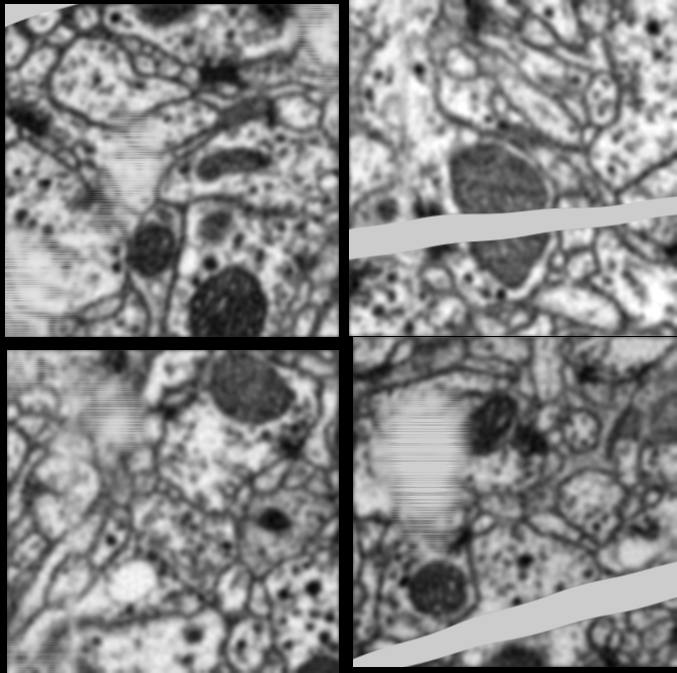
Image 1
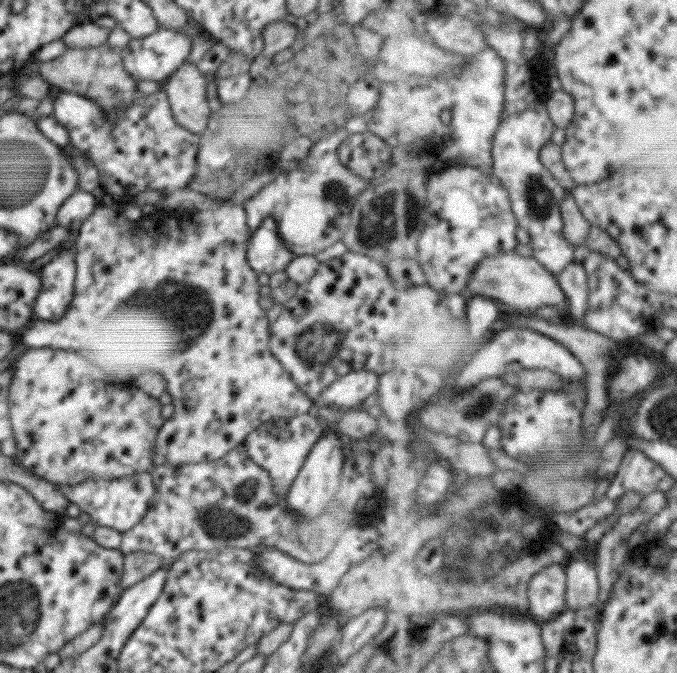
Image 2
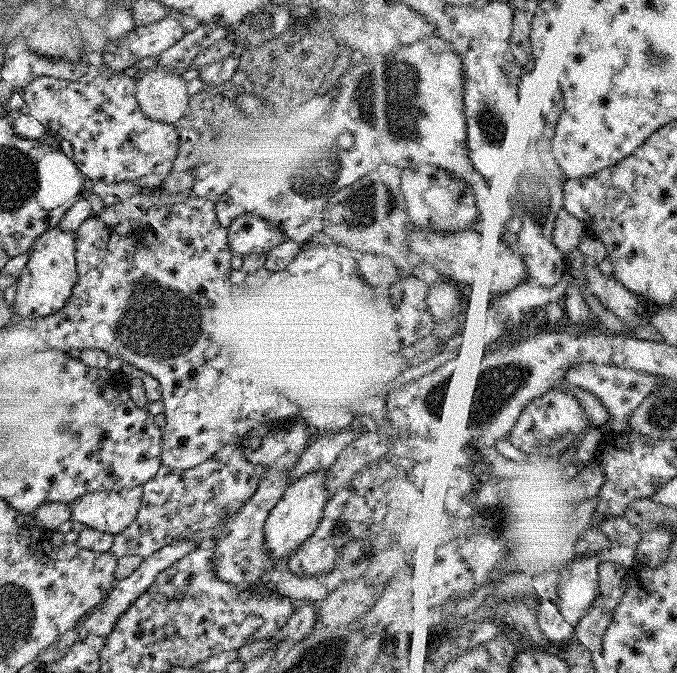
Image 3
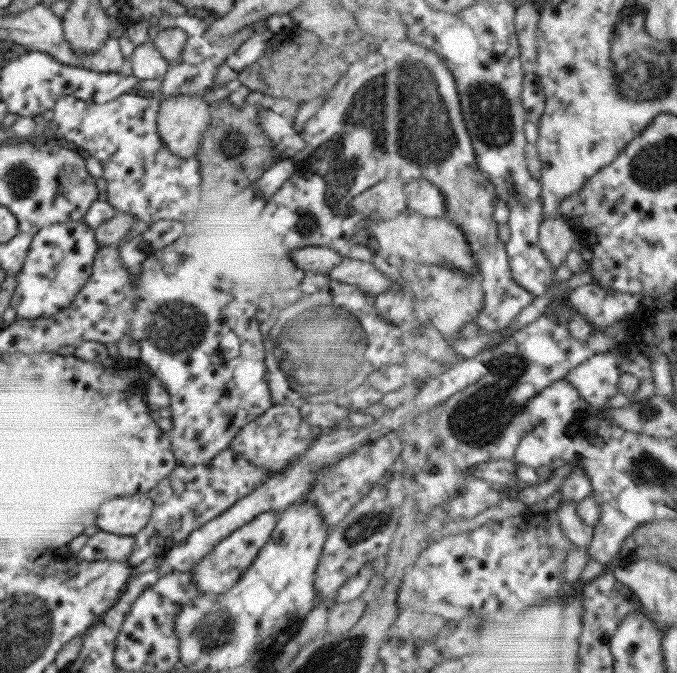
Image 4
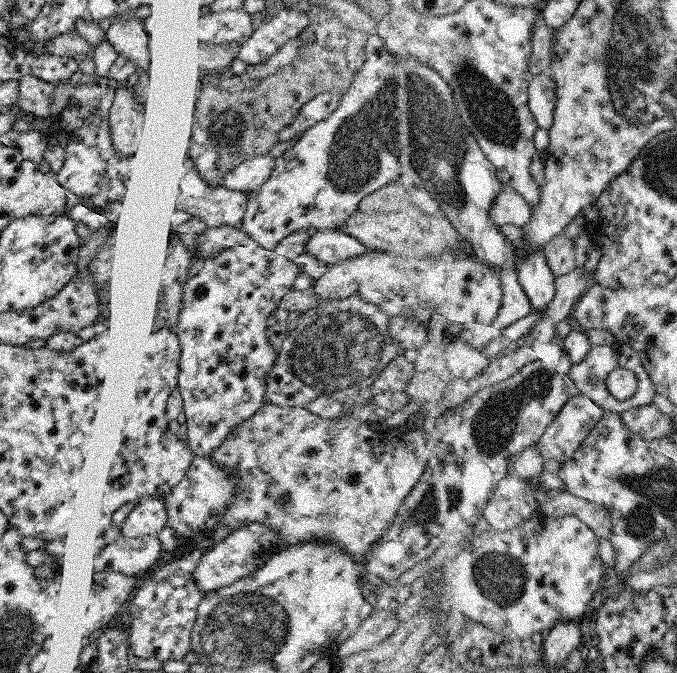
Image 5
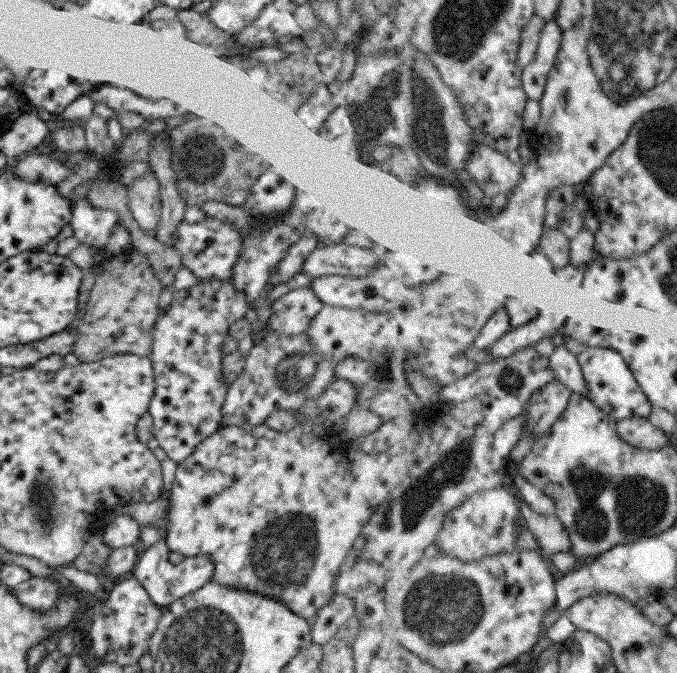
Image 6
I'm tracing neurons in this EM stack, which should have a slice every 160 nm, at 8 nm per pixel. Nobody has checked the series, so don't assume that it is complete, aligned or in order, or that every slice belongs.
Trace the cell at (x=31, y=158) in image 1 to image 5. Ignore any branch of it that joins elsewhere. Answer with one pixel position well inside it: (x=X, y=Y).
(x=6, y=612)

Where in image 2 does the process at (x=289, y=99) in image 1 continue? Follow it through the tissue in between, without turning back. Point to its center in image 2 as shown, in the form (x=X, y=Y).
(x=279, y=446)

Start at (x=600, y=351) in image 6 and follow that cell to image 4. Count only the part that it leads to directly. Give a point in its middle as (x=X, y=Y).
(x=599, y=381)

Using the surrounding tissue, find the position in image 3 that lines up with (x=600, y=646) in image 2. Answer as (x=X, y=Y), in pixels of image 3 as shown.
(x=604, y=641)

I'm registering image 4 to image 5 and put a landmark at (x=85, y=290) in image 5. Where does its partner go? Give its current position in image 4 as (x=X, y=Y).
(x=103, y=294)

